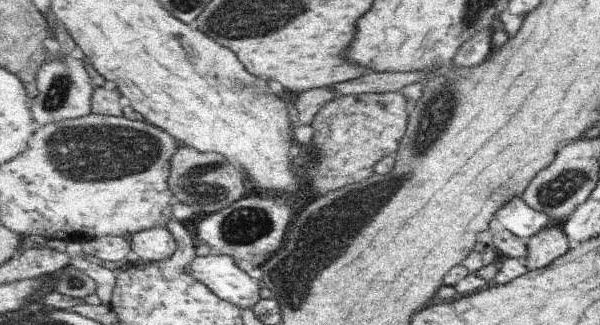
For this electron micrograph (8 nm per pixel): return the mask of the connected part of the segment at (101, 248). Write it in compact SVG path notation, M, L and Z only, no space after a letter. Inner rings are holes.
M98 236L92 240L81 241L83 251L106 261L125 261L133 257L131 242L122 236Z

